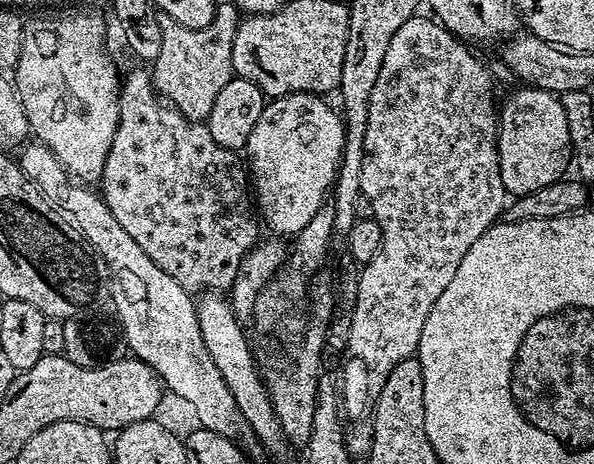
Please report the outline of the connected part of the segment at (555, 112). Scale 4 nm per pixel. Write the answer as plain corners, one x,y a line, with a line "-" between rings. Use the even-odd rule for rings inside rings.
523,85
497,111
499,121
499,164
501,181
508,196
533,193
568,174
571,163
569,117
565,117
562,98
556,92

